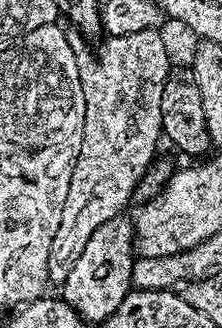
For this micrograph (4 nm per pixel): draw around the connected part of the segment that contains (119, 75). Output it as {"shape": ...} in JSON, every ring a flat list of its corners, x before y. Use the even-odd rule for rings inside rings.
{"shape":[[144,29,124,37,109,36,98,55,86,44,89,42,81,31,67,30,66,36,72,53,76,53,86,116,80,157,76,157,72,185,68,185,68,201,64,201,66,211,60,217,56,237,52,237,52,249,48,249,48,273,54,285,61,285,68,273,72,273,76,257,80,257,84,245,88,245,88,237,92,237,100,225,125,212,122,210,129,205,130,198,135,198,138,182,155,162,158,139,163,138,160,99,166,75,172,68,158,29]]}

